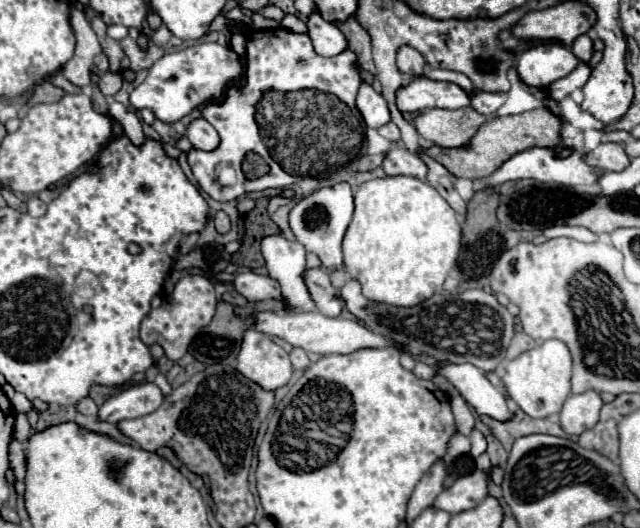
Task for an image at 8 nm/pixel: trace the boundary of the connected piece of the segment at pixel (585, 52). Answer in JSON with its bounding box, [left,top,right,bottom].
[572,35,594,61]

